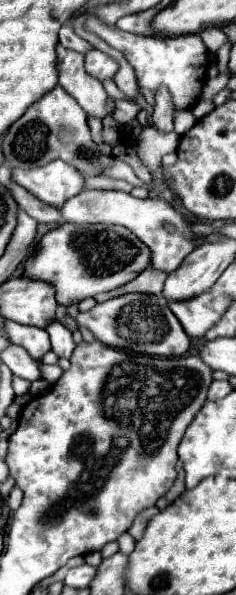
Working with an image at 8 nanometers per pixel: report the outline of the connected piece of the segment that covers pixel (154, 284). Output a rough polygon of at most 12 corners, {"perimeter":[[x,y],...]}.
{"perimeter":[[148,267],[134,281],[96,295],[96,301],[126,293],[162,293],[166,273]]}

